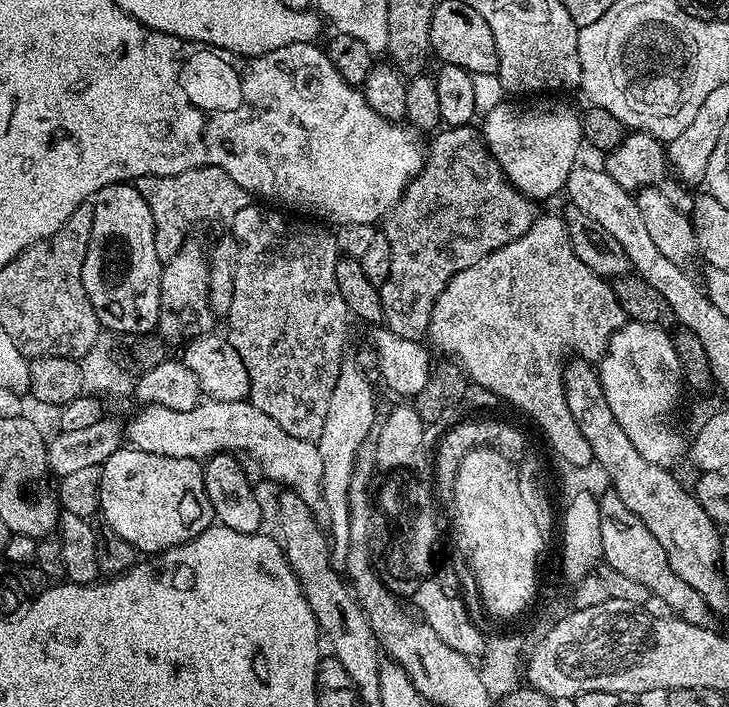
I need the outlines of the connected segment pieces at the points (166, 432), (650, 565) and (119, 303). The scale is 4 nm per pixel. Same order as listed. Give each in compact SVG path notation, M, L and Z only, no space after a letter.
M205 399L204 401L199 402L194 409L192 410L170 410L166 406L147 404L144 407L139 409L141 412L133 418L132 421L127 421L126 424L126 440L131 447L142 450L146 454L162 454L163 456L169 456L170 458L190 458L191 460L205 461L212 455L215 455L217 452L232 452L237 454L239 452L246 452L250 456L253 456L256 461L260 464L264 478L269 481L272 480L278 484L281 484L279 487L281 489L293 492L306 504L308 508L313 510L319 509L322 504L322 456L320 452L319 445L315 441L304 440L300 438L294 438L293 435L287 434L283 430L282 426L279 426L278 422L275 422L272 418L268 418L262 410L258 410L257 407L254 407L252 402L249 400L239 400L238 402L218 402L217 400Z
M605 492L605 496L599 497L603 563L622 574L629 582L646 586L649 594L665 600L666 606L670 606L672 613L679 619L691 624L707 625L710 613L702 594L698 594L694 586L686 586L686 582L682 582L682 578L678 578L678 574L670 570L666 550L662 550L658 538L654 538L654 534L646 530L646 522L635 516L616 492Z
M135 183L111 184L97 192L92 204L94 230L90 230L90 246L86 250L86 262L82 266L82 282L94 306L94 314L100 320L101 329L122 335L142 335L156 328L160 317L160 270L162 261L154 246L154 218L146 198L138 194Z

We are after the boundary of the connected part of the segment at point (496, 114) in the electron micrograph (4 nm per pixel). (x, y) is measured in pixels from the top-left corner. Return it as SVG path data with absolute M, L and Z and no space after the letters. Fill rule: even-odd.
M544 98L541 104L532 104L527 108L524 104L509 104L509 102L500 103L495 106L494 109L489 112L483 113L482 120L484 120L484 128L482 127L482 139L488 146L488 152L493 156L498 162L498 166L504 171L504 176L510 181L516 189L524 196L529 196L532 200L537 202L543 202L543 200L548 200L551 198L555 192L563 193L565 191L566 185L568 183L568 175L571 174L573 168L577 167L578 160L576 160L576 155L580 152L580 144L582 148L582 141L584 140L584 125L582 123L581 113L575 112L568 104L563 104L563 99L560 98Z

